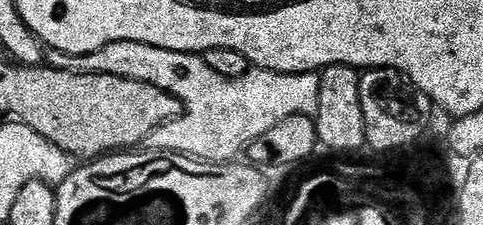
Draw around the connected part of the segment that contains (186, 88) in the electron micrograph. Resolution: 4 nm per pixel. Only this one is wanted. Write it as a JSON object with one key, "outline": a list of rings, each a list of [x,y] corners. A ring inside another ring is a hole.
{"outline":[[[109,43],[101,47],[101,51],[93,51],[89,55],[69,55],[56,49],[47,49],[45,61],[48,66],[68,71],[78,71],[81,75],[113,75],[121,79],[133,79],[141,83],[150,83],[153,87],[161,87],[161,91],[172,95],[183,105],[183,115],[176,121],[157,127],[146,139],[148,150],[156,153],[184,153],[197,161],[208,163],[231,163],[235,157],[252,145],[269,127],[277,127],[281,119],[289,119],[289,115],[305,115],[314,117],[319,102],[319,73],[274,73],[268,69],[251,67],[240,78],[226,78],[217,71],[211,70],[202,56],[193,53],[178,53],[161,47],[153,47],[145,43]]]}

